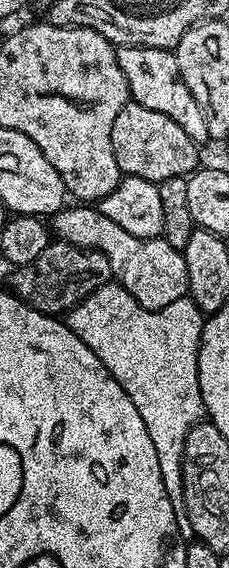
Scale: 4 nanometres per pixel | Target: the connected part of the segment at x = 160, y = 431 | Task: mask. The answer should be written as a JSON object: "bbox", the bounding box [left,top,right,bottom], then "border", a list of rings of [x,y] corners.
{"bbox":[66,282,206,542],"border":[[[115,282],[94,290],[78,306],[66,314],[68,328],[110,370],[110,374],[126,390],[130,402],[142,414],[150,442],[158,454],[158,467],[162,469],[162,483],[170,494],[174,506],[174,522],[178,522],[180,537],[185,542],[193,539],[190,514],[186,514],[182,462],[186,436],[205,415],[202,394],[198,386],[198,350],[206,316],[200,307],[186,295],[170,306],[158,310],[143,308],[121,284]]]}

